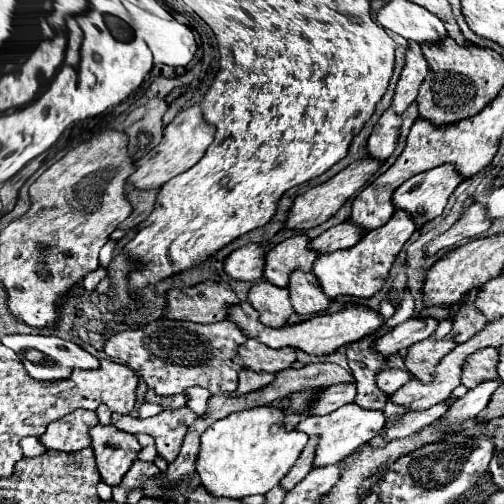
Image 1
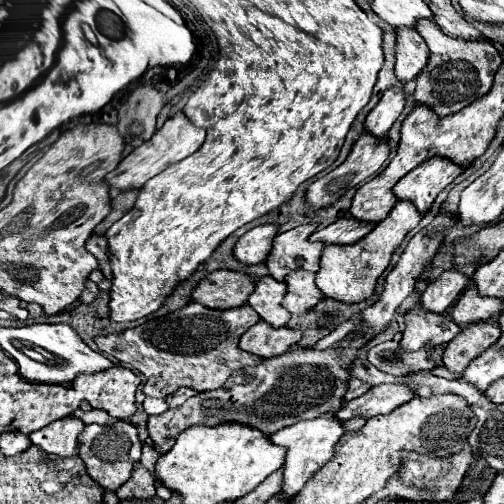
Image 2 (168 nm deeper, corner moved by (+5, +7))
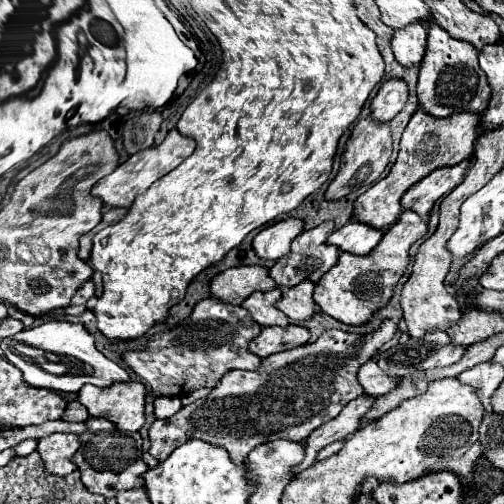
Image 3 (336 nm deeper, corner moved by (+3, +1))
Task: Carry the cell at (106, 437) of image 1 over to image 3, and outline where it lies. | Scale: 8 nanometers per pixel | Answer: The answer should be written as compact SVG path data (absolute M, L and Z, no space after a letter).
M94 416L86 420L86 430L80 436L80 448L74 454L74 464L82 474L84 486L104 498L116 498L122 490L142 488L142 474L148 470L148 464L142 460L142 436L138 432L122 432L106 418Z

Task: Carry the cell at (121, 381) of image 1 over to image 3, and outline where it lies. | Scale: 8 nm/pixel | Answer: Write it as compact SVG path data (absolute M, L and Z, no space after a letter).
M120 382L110 388L86 384L78 392L78 400L88 408L90 416L108 418L118 430L124 432L138 432L146 422L146 386L142 382Z

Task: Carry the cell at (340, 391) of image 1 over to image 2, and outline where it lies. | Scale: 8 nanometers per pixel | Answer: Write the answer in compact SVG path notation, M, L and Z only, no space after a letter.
M350 378L350 380L348 380L348 390L346 390L346 394L344 394L342 404L346 404L346 400L354 400L356 396L362 396L368 388L370 388L370 384L368 384L368 382L362 382L362 380Z

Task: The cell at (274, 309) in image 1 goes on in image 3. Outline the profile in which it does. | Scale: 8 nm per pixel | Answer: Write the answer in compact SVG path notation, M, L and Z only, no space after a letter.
M274 288L270 292L254 292L250 294L242 306L252 314L252 318L260 324L260 326L288 326L288 316L282 314L274 302L282 296L280 288Z

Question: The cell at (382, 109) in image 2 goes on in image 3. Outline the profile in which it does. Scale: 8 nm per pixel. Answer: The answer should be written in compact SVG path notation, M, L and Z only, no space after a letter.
M390 78L382 82L376 98L370 104L372 118L376 122L390 122L406 104L408 100L408 86L400 78Z

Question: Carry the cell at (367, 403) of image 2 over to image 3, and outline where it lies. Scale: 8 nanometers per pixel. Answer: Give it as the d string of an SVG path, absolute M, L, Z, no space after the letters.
M360 396L352 402L348 402L342 412L338 414L338 418L326 422L326 426L320 426L318 430L314 430L314 434L310 434L310 438L306 438L306 454L304 454L304 462L302 466L298 466L298 472L306 470L308 466L314 464L318 452L336 442L336 440L346 440L348 436L352 436L358 426L360 426L360 418L364 412L370 410L370 406L374 404L374 396Z

